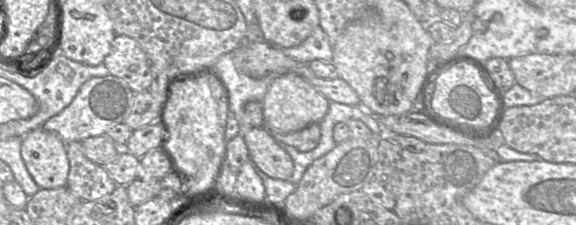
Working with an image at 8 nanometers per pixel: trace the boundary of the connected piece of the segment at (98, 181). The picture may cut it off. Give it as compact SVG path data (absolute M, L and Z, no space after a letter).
M67 142L69 173L66 186L81 200L92 201L111 194L117 184L102 165L88 159L82 151L82 142Z

